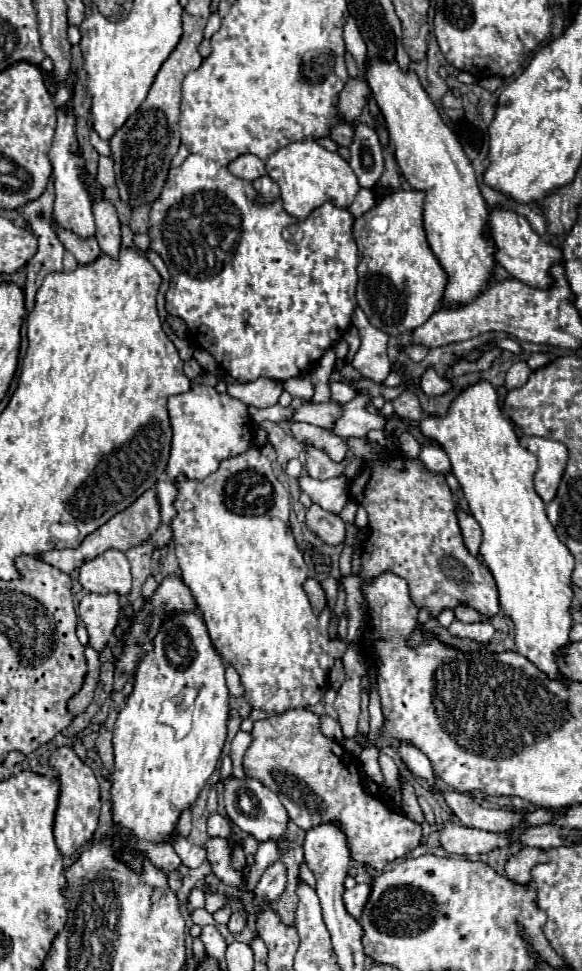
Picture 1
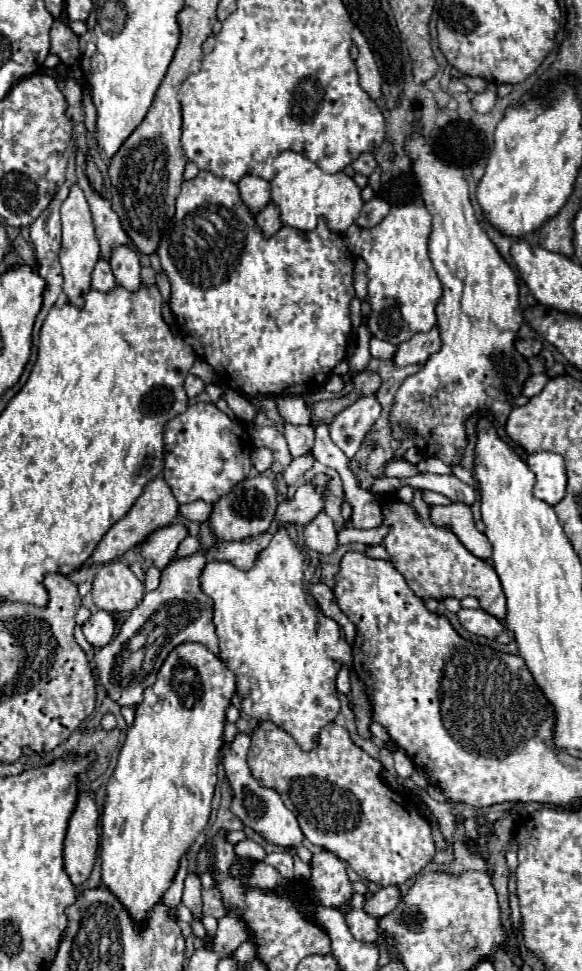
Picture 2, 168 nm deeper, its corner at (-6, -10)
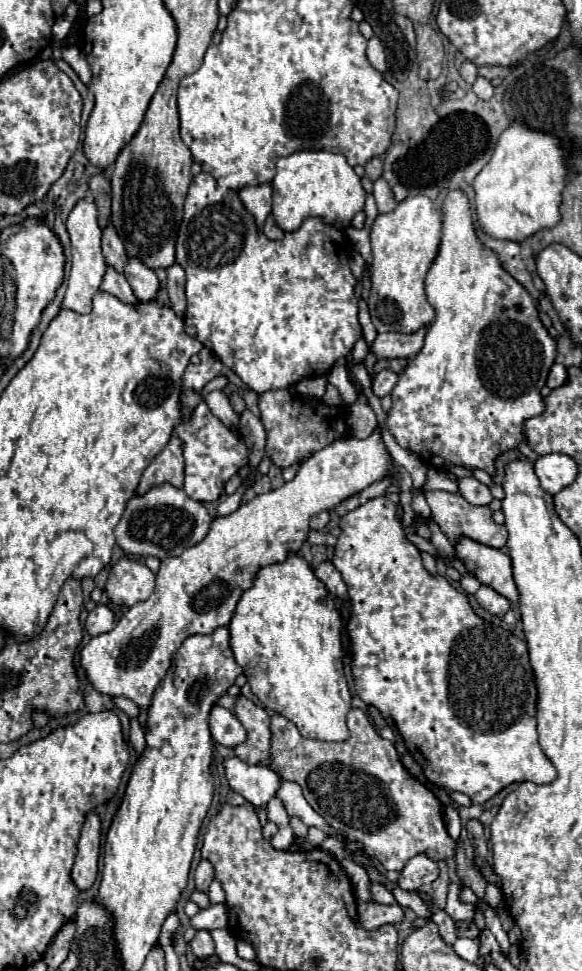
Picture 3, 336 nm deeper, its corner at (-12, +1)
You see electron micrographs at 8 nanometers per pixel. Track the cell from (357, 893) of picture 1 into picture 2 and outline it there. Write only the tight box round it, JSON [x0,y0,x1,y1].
[364,886,400,918]

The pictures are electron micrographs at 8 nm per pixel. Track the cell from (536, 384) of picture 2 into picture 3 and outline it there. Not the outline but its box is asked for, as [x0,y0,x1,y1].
[546,363,566,389]

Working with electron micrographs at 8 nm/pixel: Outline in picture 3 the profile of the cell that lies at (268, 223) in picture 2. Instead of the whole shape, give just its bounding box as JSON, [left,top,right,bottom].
[262,215,284,239]

